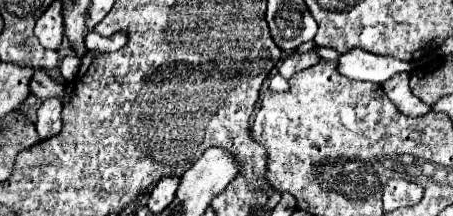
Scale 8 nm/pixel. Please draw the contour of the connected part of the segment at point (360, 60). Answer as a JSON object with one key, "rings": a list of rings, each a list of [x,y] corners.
{"rings":[[[358,49],[358,51],[348,51],[340,55],[338,69],[342,71],[342,75],[350,79],[382,85],[384,81],[388,81],[398,73],[410,73],[412,65],[396,57],[380,57]]]}

